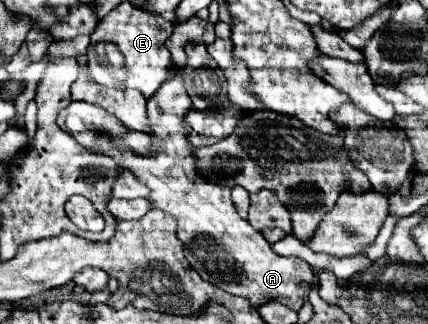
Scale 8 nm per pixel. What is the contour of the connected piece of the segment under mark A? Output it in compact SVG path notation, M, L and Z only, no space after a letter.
M189 18L187 22L175 24L173 36L169 38L169 52L173 56L173 70L167 82L157 90L153 98L147 100L147 116L149 116L149 134L153 136L151 158L137 158L135 152L113 146L107 136L99 138L101 142L89 148L93 154L111 156L117 162L119 170L129 170L137 180L149 186L149 196L145 198L151 208L165 212L177 220L177 238L183 242L183 254L193 270L201 274L205 282L233 294L247 298L253 308L259 308L271 300L301 300L299 286L317 284L313 270L309 264L297 256L279 256L273 252L271 244L257 232L247 220L239 218L233 208L231 192L227 186L217 186L205 182L195 170L195 160L191 156L193 146L187 142L185 134L185 114L191 110L191 98L183 86L183 70L187 62L185 44L211 44L215 40L213 24L203 22L199 18Z

